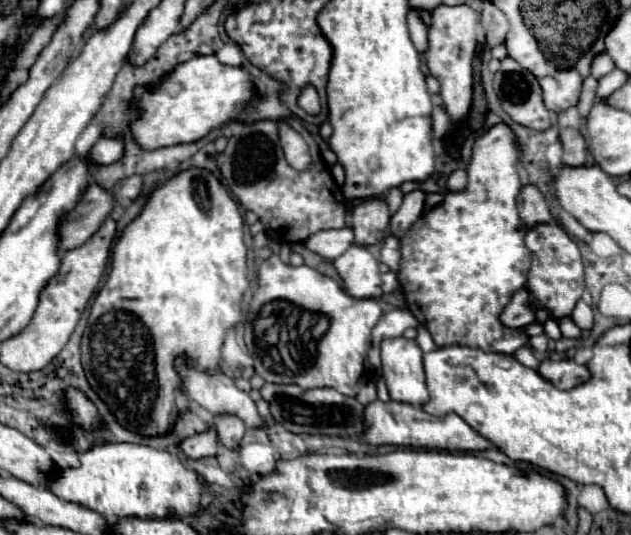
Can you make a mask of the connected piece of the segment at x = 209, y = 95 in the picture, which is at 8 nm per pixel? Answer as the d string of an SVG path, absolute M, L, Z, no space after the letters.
M196 55L190 61L178 63L154 87L134 89L134 109L138 117L130 123L134 141L144 151L192 143L208 131L232 121L252 101L252 79L242 67L222 65L214 55Z

